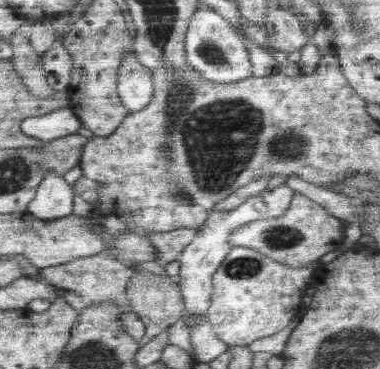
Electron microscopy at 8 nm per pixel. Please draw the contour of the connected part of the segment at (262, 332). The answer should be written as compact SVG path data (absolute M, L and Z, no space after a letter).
M231 248L212 276L213 294L205 314L217 336L229 346L245 347L253 340L275 335L283 330L295 315L303 316L307 311L303 299L311 283L311 274L318 263L293 268L252 248Z

